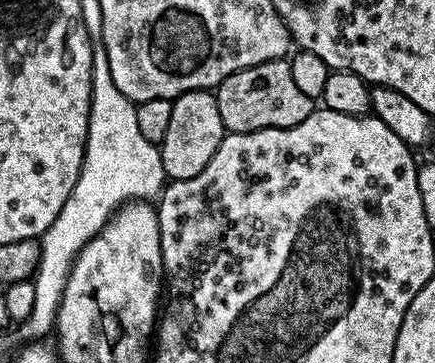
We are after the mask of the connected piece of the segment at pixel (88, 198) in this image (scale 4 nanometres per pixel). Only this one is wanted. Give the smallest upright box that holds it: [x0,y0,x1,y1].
[17,44,165,340]

